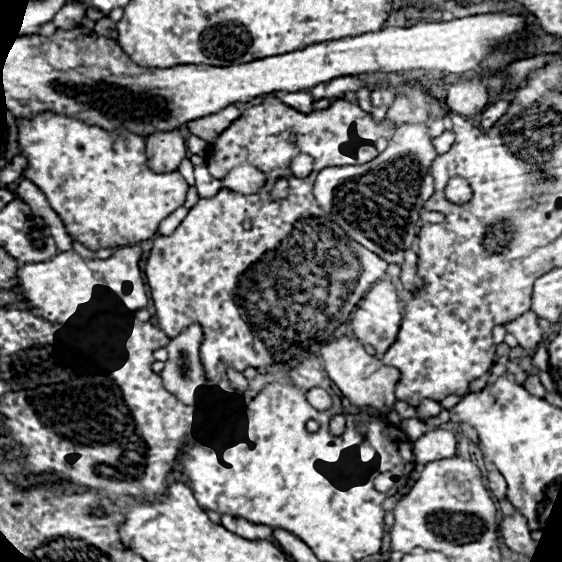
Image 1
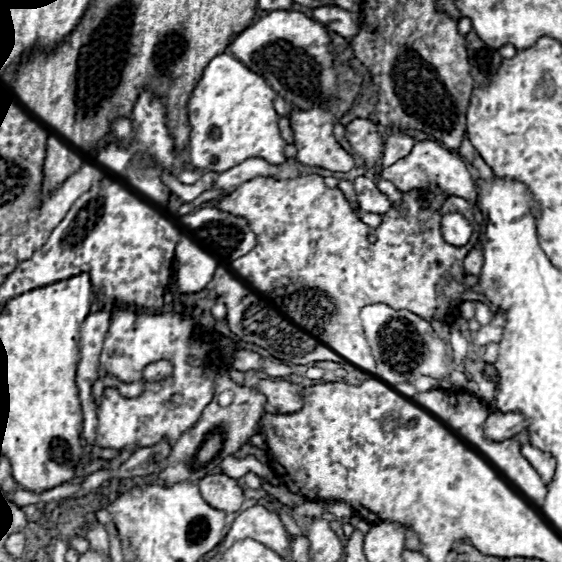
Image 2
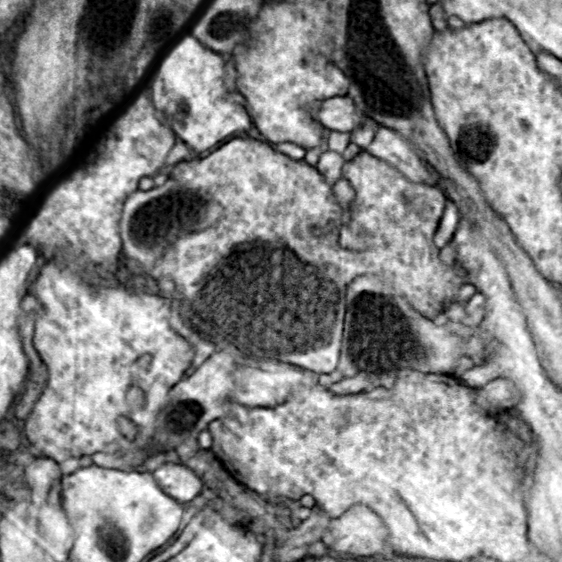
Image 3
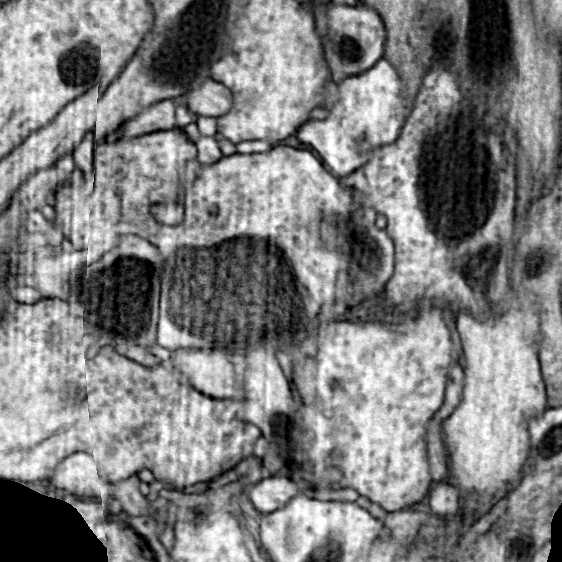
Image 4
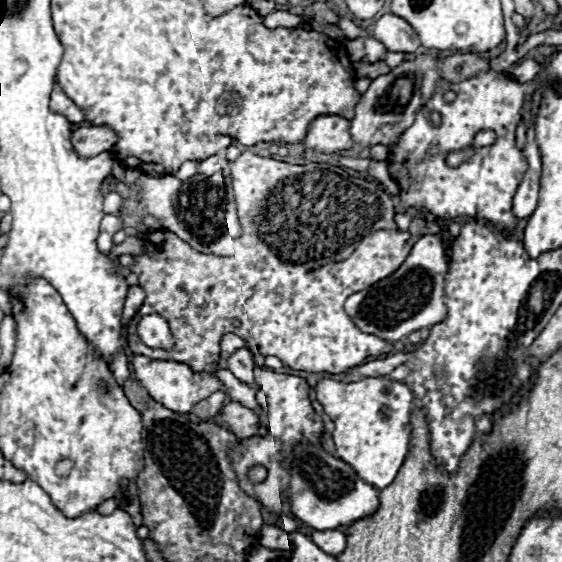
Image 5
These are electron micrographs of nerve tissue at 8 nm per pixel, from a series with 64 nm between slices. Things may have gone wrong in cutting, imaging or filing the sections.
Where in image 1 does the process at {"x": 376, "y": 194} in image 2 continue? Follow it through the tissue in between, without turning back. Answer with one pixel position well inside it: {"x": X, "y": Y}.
{"x": 208, "y": 186}

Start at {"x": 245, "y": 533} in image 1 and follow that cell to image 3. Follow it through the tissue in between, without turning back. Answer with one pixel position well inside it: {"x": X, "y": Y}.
{"x": 31, "y": 306}

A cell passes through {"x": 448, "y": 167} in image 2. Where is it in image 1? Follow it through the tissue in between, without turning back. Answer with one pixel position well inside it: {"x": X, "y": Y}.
{"x": 210, "y": 127}

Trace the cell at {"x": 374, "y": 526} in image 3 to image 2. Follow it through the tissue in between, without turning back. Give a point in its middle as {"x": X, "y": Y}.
{"x": 384, "y": 544}

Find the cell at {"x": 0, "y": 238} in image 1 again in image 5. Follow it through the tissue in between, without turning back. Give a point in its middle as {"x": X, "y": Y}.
{"x": 322, "y": 492}

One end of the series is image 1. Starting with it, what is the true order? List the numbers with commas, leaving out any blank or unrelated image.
1, 4, 3, 5, 2

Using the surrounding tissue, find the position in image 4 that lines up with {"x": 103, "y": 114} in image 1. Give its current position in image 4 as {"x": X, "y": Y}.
{"x": 214, "y": 27}

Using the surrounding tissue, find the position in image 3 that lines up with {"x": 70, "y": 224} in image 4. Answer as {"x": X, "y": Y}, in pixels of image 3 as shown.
{"x": 444, "y": 296}

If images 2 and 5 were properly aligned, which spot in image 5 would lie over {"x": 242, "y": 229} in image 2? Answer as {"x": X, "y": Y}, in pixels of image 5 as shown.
{"x": 356, "y": 318}

